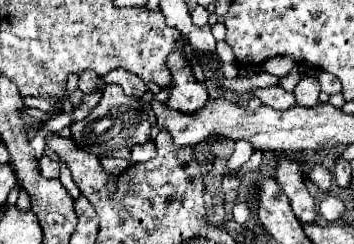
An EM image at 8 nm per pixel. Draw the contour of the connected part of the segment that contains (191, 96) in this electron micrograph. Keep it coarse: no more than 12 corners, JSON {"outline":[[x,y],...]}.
{"outline":[[182,48],[168,56],[172,92],[166,106],[200,110],[208,90],[194,78]]}

